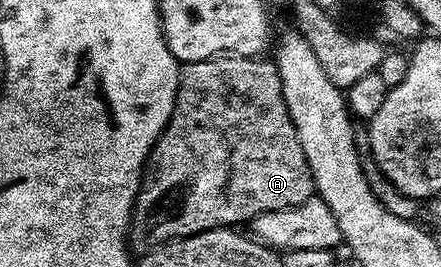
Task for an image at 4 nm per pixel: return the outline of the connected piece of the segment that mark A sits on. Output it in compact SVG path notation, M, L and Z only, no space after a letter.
M224 55L210 57L207 61L189 61L182 66L179 75L179 94L175 96L175 106L171 112L171 122L163 128L163 133L155 140L151 149L149 168L145 173L145 184L140 188L139 198L135 200L135 212L131 214L129 245L132 250L146 251L166 241L174 241L177 237L197 235L201 231L239 227L250 223L257 215L265 211L281 211L285 207L297 207L305 203L315 193L315 181L309 171L309 163L305 159L305 151L301 151L301 143L295 137L295 128L287 114L283 102L283 80L279 77L279 69L274 60L257 57L236 57Z

